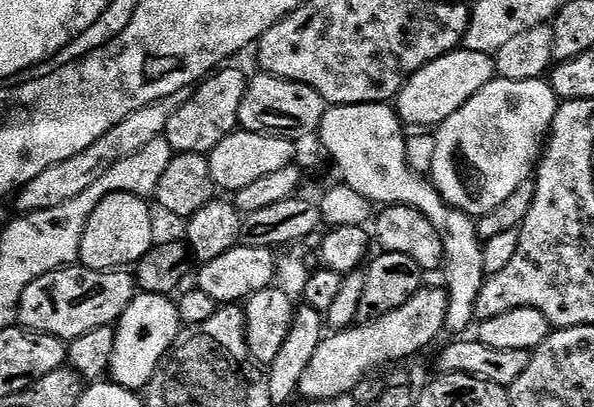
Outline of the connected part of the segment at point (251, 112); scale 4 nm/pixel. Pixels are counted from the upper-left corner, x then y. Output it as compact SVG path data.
M257 72L248 79L243 104L237 117L240 129L250 130L263 136L279 136L290 140L316 135L321 129L327 103L315 88L302 82L292 82L286 78L276 78L274 74Z

